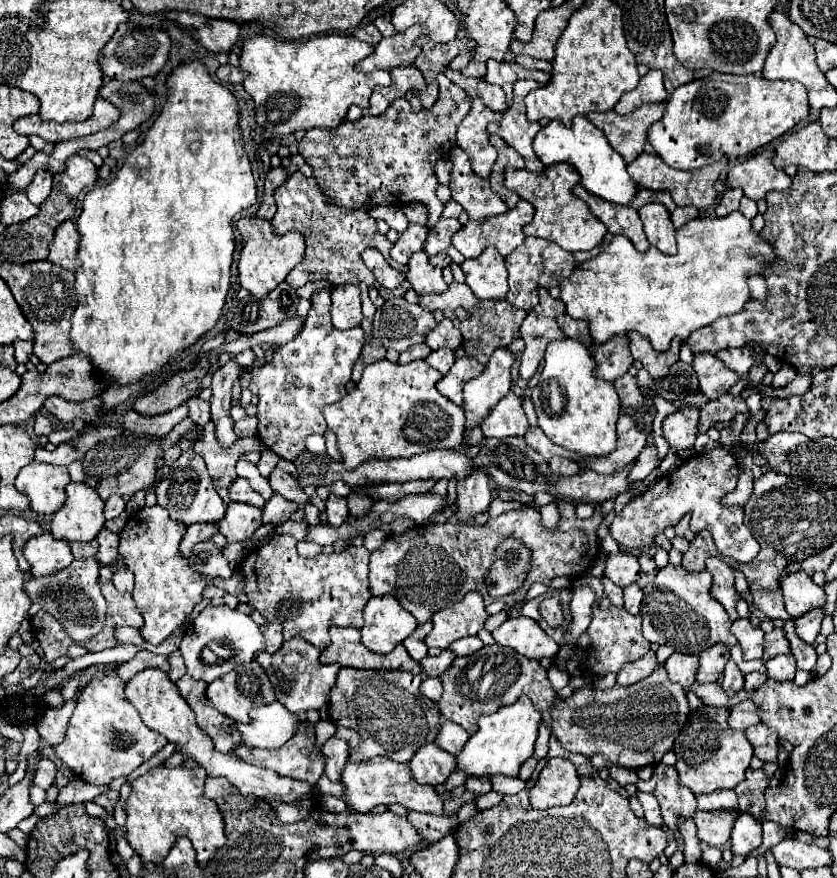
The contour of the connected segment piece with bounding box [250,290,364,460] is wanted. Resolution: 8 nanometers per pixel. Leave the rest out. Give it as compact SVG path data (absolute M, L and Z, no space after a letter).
M330 290L316 292L316 300L312 300L312 308L306 316L306 324L302 332L296 336L296 340L280 346L272 360L264 366L252 366L250 374L250 390L260 398L258 402L258 436L260 440L276 452L280 458L294 460L298 454L304 452L304 442L310 434L324 434L326 422L324 422L324 406L340 400L346 394L346 384L350 382L352 366L356 358L360 356L360 350L364 346L364 330L360 326L350 330L336 330L328 318L328 306L330 306Z

